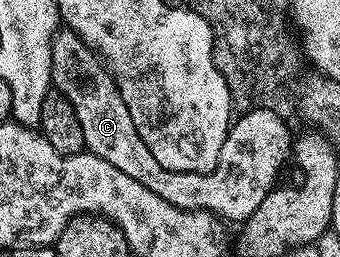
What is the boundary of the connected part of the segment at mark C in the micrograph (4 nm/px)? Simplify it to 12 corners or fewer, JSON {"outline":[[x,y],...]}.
{"outline":[[73,30],[51,84],[86,152],[173,207],[246,223],[293,133],[271,107],[234,118],[217,167],[169,171],[145,147],[104,58]]}

